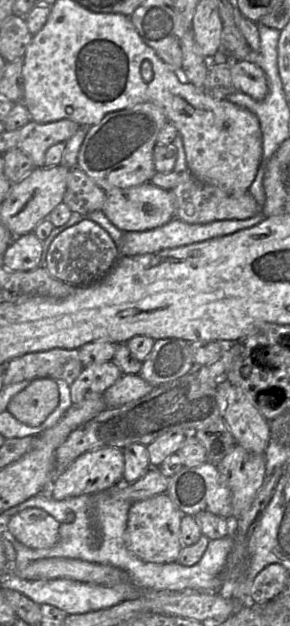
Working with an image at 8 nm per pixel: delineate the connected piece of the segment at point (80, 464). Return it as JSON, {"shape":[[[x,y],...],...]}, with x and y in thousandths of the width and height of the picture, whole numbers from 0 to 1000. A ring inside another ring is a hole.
{"shape":[[[366,714],[293,722],[210,757],[172,770],[155,783],[186,799],[345,788],[393,778],[421,768],[428,752],[424,720],[397,714]]]}

